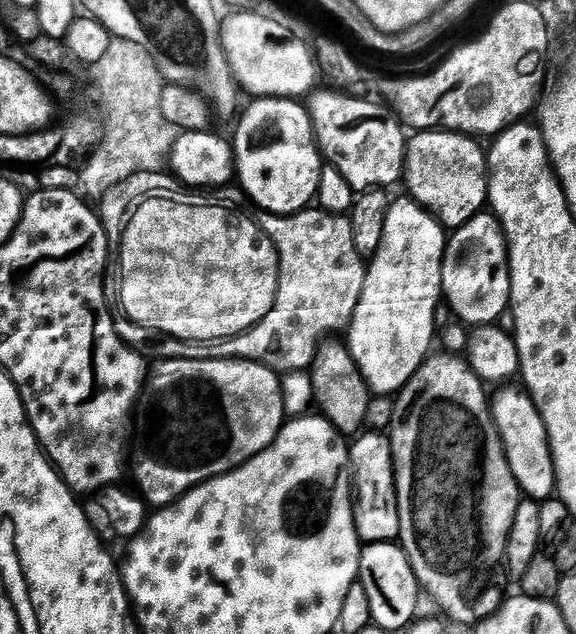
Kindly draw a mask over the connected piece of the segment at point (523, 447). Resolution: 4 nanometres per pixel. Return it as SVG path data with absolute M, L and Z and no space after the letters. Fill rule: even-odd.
M525 389L502 390L492 398L492 417L494 429L502 438L507 462L512 476L518 482L521 493L527 499L543 500L556 490L554 477L554 458L550 454L550 437L542 419L538 405L532 401Z

